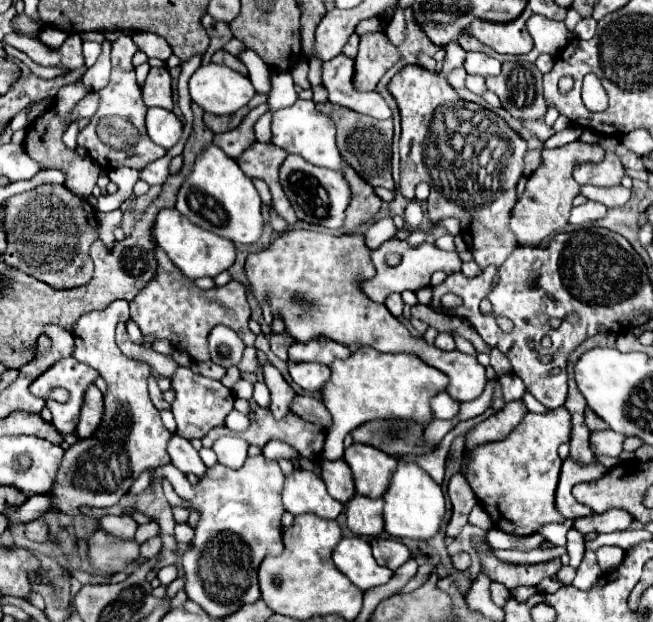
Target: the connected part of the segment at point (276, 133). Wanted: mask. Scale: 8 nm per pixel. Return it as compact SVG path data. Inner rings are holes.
M298 100L290 108L276 110L272 114L272 144L280 146L280 148L284 148L284 150L288 150L292 154L302 156L310 164L340 170L342 158L338 154L334 134L336 134L336 128L334 128L332 120L326 114L318 112L312 100Z

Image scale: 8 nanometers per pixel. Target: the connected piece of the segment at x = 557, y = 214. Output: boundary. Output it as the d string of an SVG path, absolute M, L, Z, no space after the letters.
M578 140L554 150L542 150L542 158L544 164L528 178L524 194L510 218L510 230L522 246L538 246L542 240L568 224L572 200L580 192L580 186L572 178L572 166L578 162L600 162L604 158L604 150L600 144L586 144Z

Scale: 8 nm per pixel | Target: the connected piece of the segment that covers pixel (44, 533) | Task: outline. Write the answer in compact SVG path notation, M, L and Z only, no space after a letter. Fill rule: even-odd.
M34 520L26 524L26 538L34 542L46 542L48 540L48 528L44 520Z

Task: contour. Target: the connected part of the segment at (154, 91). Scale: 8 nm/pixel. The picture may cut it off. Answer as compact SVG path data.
M150 68L146 82L142 84L142 98L146 106L160 106L172 110L172 88L170 74L164 68Z

